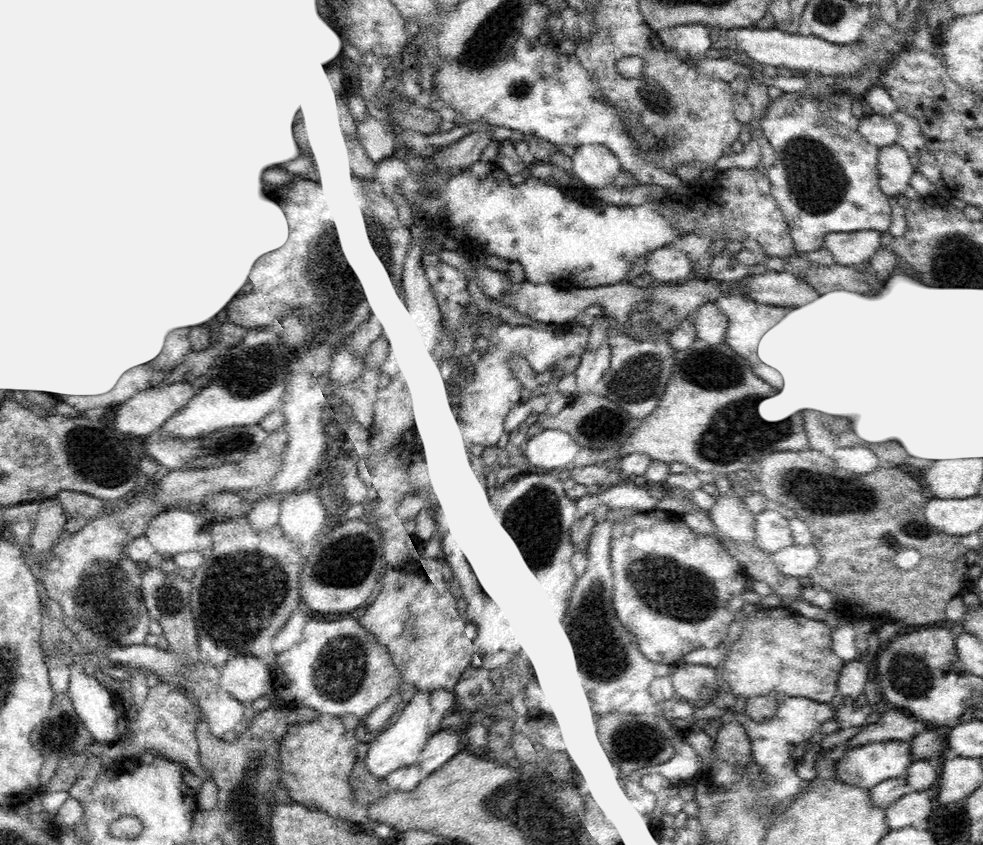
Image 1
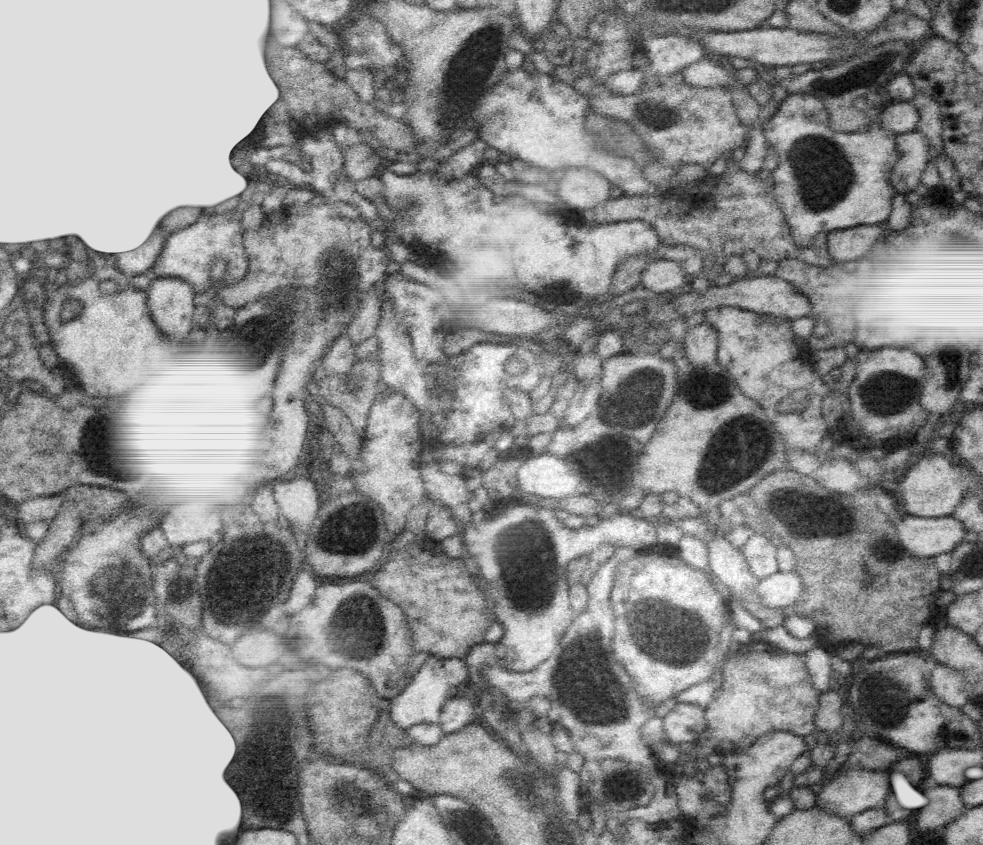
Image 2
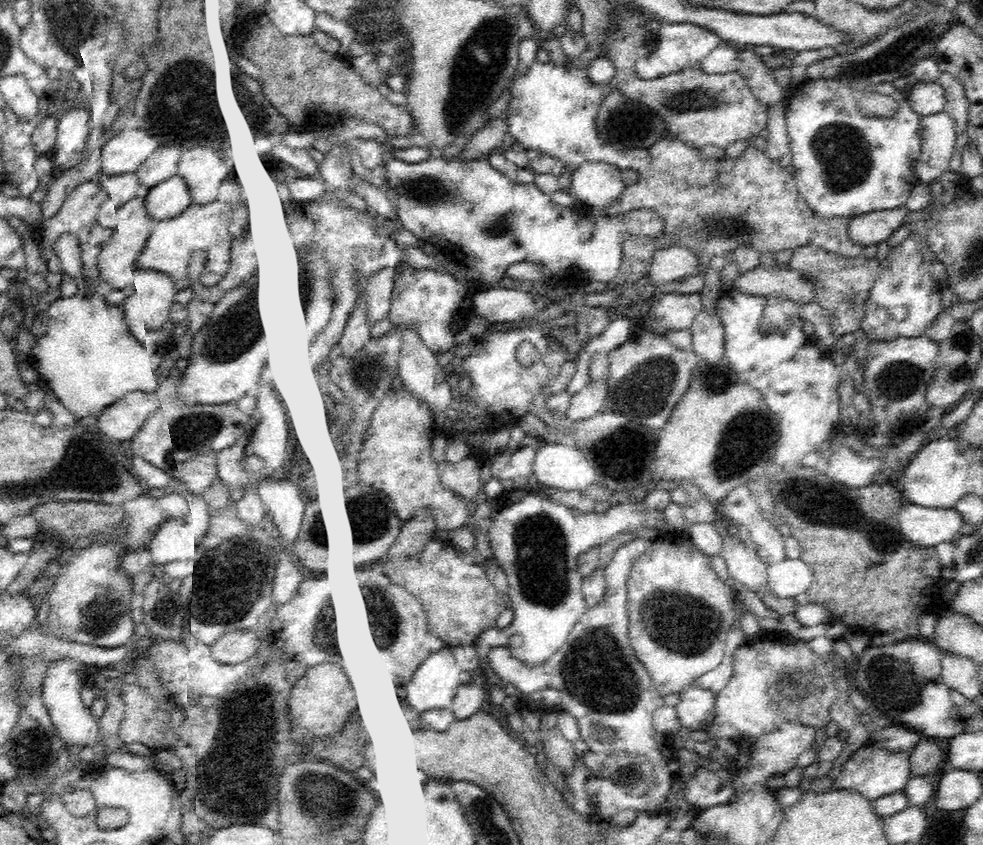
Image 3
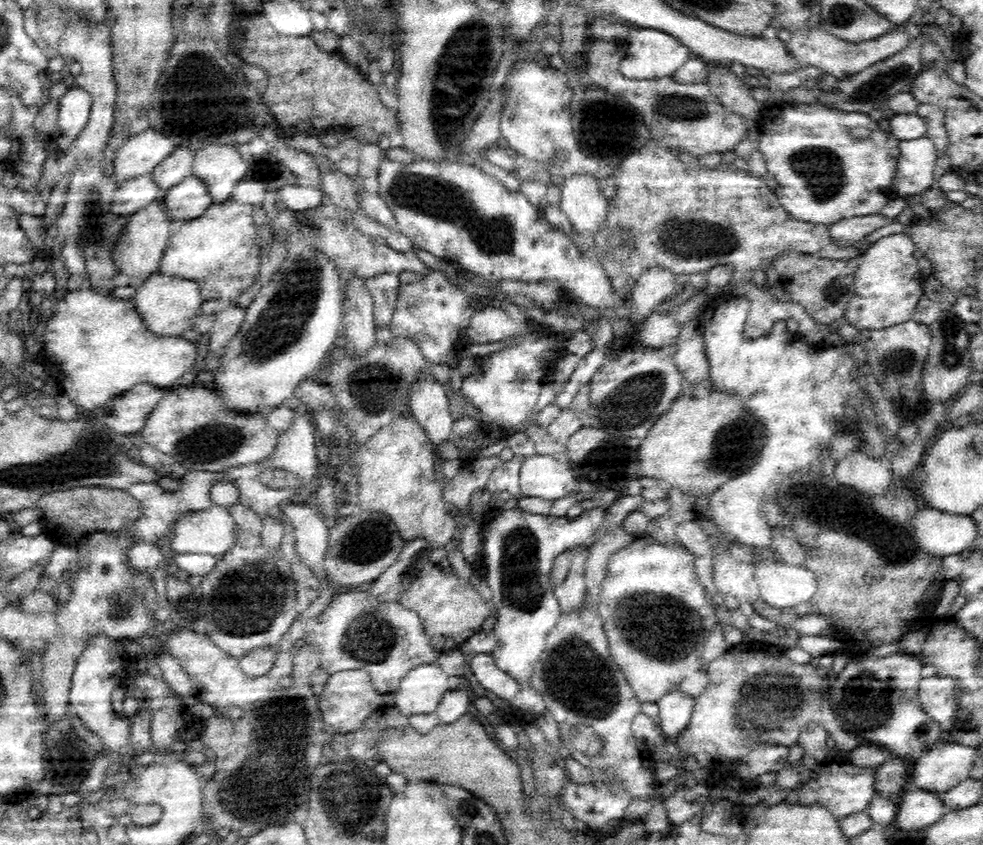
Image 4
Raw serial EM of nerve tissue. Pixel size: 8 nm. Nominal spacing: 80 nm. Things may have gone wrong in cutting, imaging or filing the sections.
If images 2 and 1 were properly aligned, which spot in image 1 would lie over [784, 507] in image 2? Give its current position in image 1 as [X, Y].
[800, 485]

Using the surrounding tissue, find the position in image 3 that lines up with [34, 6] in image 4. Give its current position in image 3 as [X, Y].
[29, 24]

